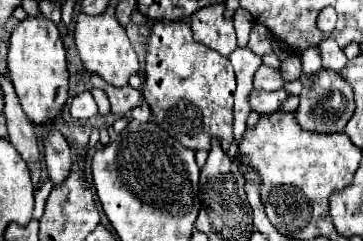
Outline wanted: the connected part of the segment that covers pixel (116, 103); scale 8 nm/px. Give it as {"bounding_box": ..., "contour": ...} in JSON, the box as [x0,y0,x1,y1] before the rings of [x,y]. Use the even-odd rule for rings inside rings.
{"bounding_box":[91,73,139,117],"contour":[[[91,73],[91,83],[93,87],[99,87],[107,93],[109,101],[111,101],[111,113],[123,117],[129,109],[133,109],[139,103],[139,91],[133,89],[131,85],[125,87],[113,87],[107,81],[103,81],[97,73]]]}

